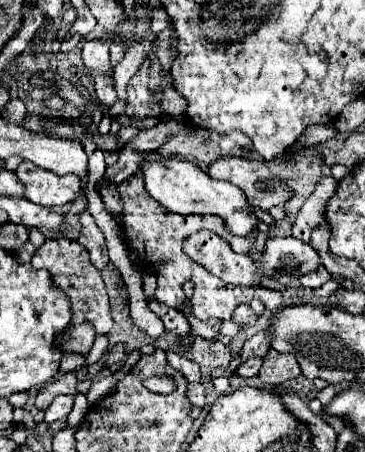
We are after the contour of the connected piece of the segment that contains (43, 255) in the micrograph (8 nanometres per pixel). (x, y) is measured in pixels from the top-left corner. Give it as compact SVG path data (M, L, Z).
M47 238L45 244L41 248L37 248L37 252L31 258L33 268L45 268L51 272L53 282L65 290L65 294L71 300L71 310L73 310L73 324L81 324L85 320L89 320L97 334L107 334L113 326L111 320L111 310L109 310L109 298L103 286L103 278L101 272L91 264L87 250L71 238Z

